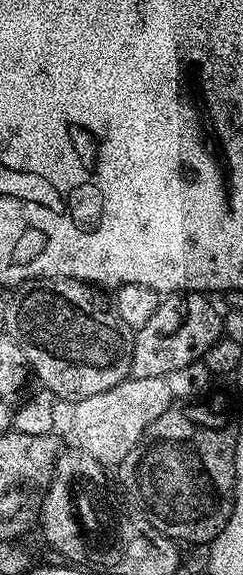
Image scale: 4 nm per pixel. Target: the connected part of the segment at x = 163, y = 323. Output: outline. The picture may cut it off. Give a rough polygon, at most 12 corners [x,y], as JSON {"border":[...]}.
{"border":[[202,293],[165,296],[135,330],[131,376],[203,361],[224,332]]}

